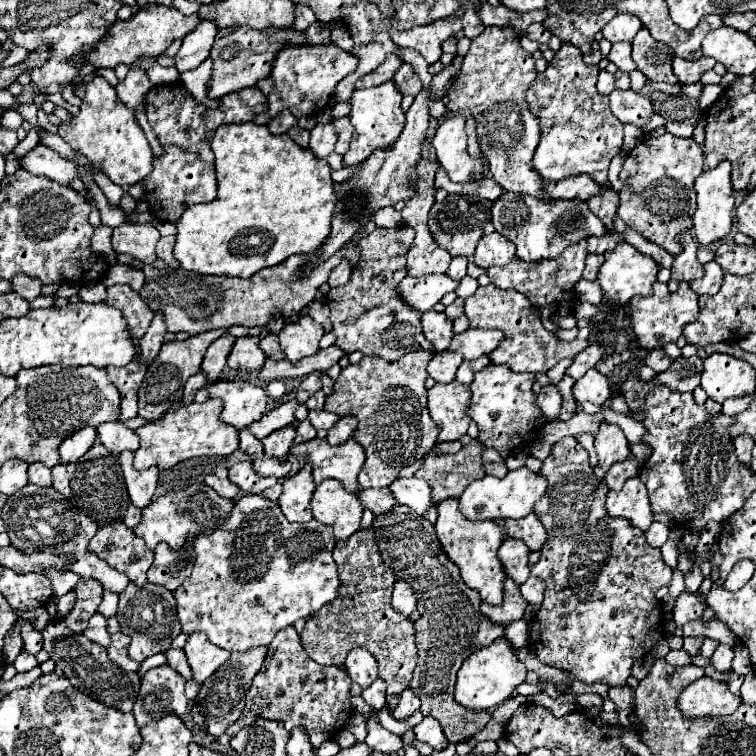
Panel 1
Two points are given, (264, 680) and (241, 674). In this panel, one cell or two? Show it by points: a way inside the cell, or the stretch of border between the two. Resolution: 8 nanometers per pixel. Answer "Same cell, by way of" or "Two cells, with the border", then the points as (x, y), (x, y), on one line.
Two cells, with the border (226, 733), (226, 730), (241, 717), (245, 706), (246, 694), (252, 685), (254, 676), (263, 668), (268, 647)

